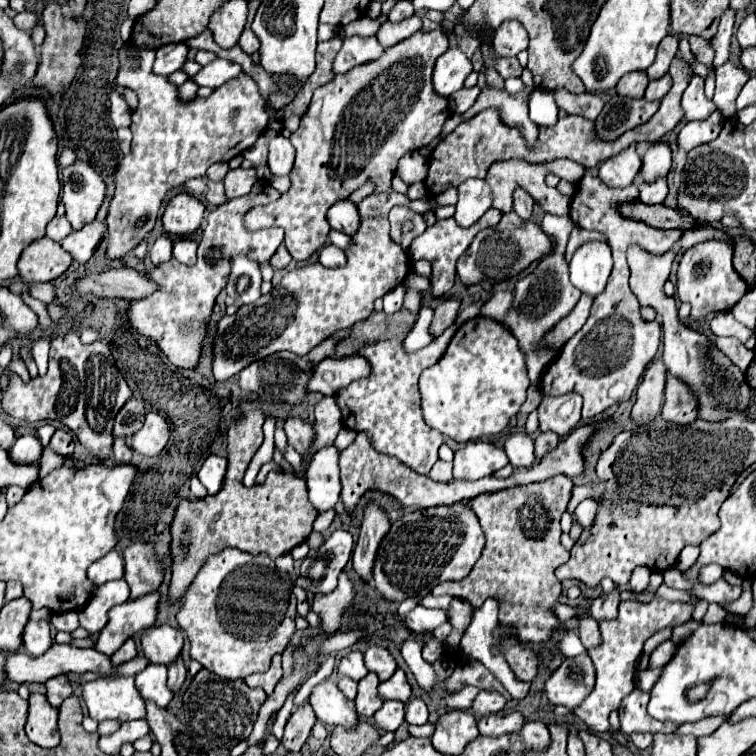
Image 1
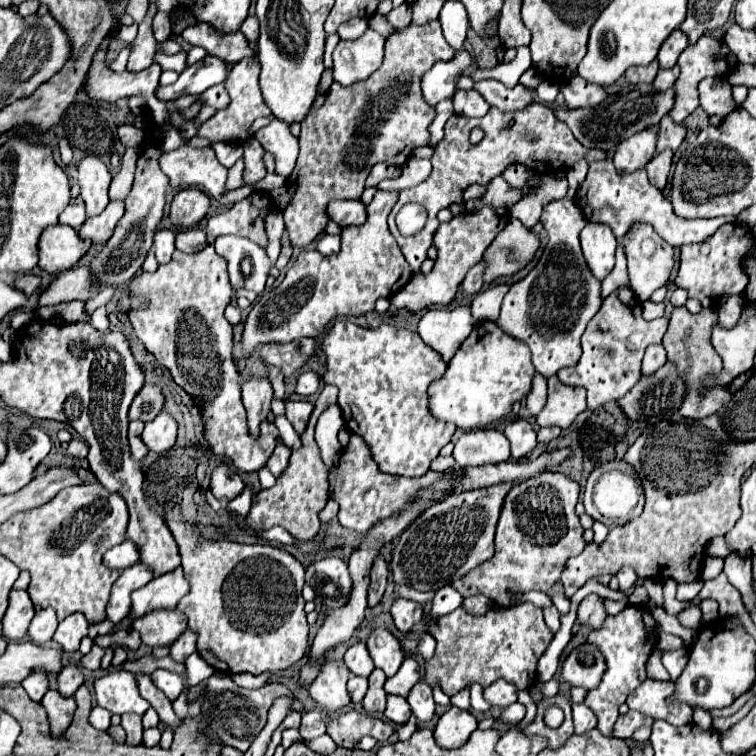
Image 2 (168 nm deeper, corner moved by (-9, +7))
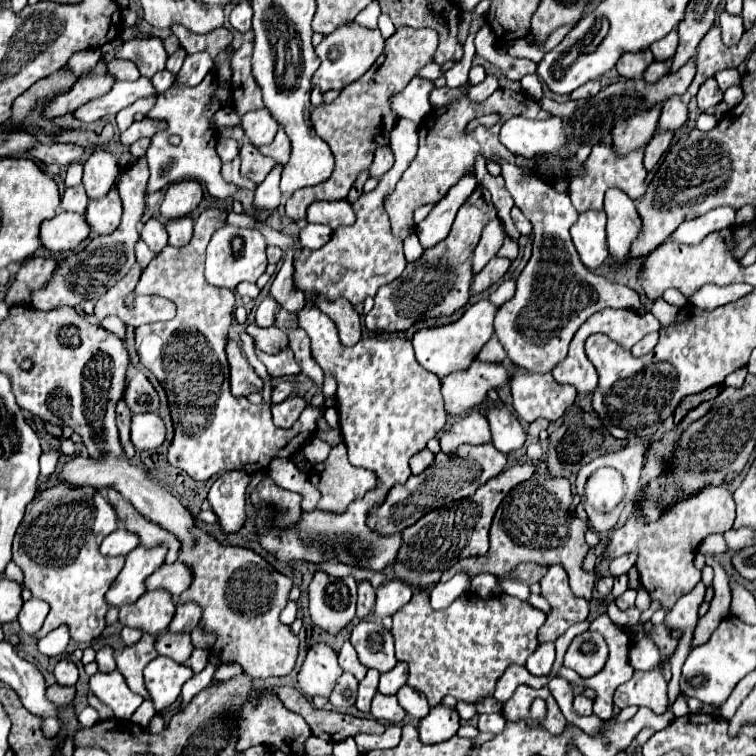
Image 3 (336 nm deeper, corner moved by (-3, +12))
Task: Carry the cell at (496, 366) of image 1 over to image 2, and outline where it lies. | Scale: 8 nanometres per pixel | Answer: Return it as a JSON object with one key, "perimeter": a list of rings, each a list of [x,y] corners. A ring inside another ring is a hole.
{"perimeter":[[[479,321],[447,363],[445,375],[429,385],[429,411],[435,419],[455,423],[463,431],[489,427],[507,417],[513,411],[513,403],[529,395],[533,375],[529,347],[503,333],[497,323]]]}

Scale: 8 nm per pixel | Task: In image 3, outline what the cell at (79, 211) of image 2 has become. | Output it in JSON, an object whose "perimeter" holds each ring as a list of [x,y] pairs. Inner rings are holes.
{"perimeter":[[[83,186],[67,188],[67,190],[63,192],[63,198],[61,198],[61,210],[85,214],[87,204],[89,204],[89,198],[87,198],[87,194],[85,194],[85,188],[83,188]]]}

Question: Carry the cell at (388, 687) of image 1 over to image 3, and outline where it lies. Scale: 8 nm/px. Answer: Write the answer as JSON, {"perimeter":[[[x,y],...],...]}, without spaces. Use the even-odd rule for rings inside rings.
{"perimeter":[[[397,662],[397,666],[391,672],[381,674],[381,678],[379,678],[379,692],[381,694],[389,694],[389,696],[397,694],[397,690],[401,686],[405,686],[405,682],[407,682],[407,672],[409,672],[407,664]]]}

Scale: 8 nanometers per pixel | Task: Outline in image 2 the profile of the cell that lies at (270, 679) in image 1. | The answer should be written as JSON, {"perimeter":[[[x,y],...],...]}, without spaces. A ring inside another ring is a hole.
{"perimeter":[[[237,673],[237,675],[233,675],[233,679],[235,679],[237,685],[241,685],[241,687],[247,687],[247,689],[259,689],[259,687],[263,687],[263,685],[269,681],[271,675],[273,675],[273,673],[261,673],[261,675]]]}

